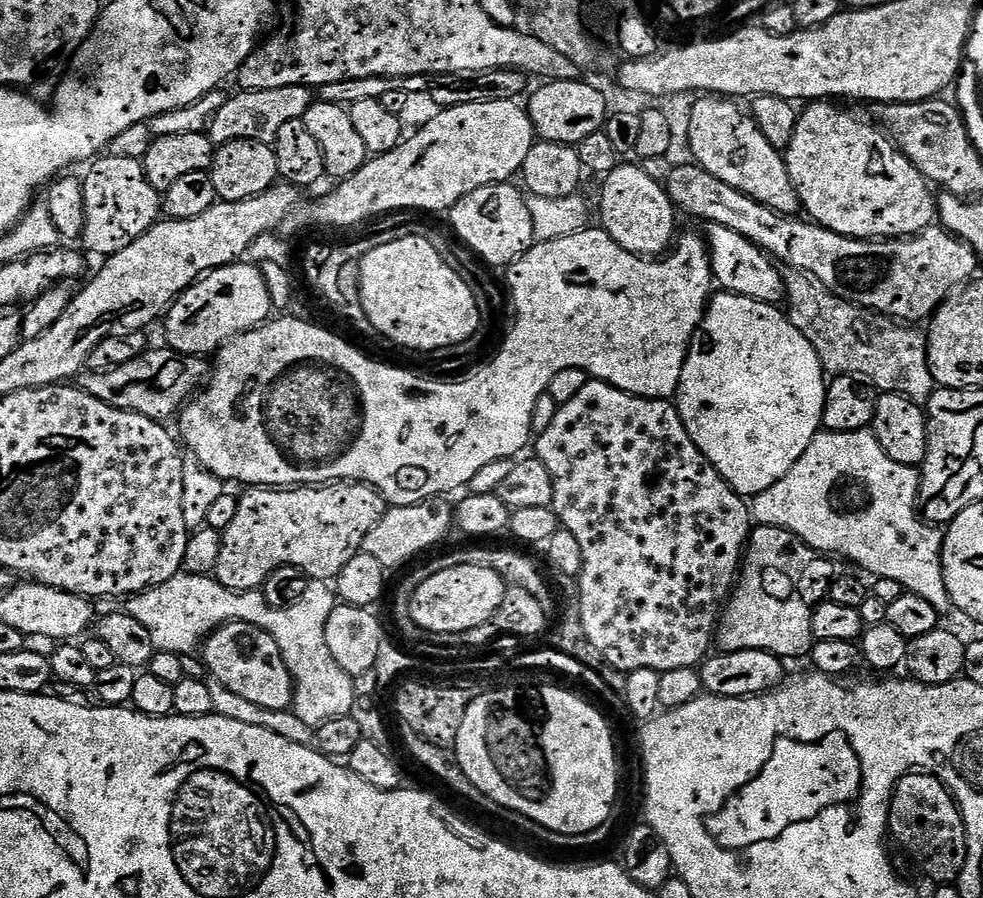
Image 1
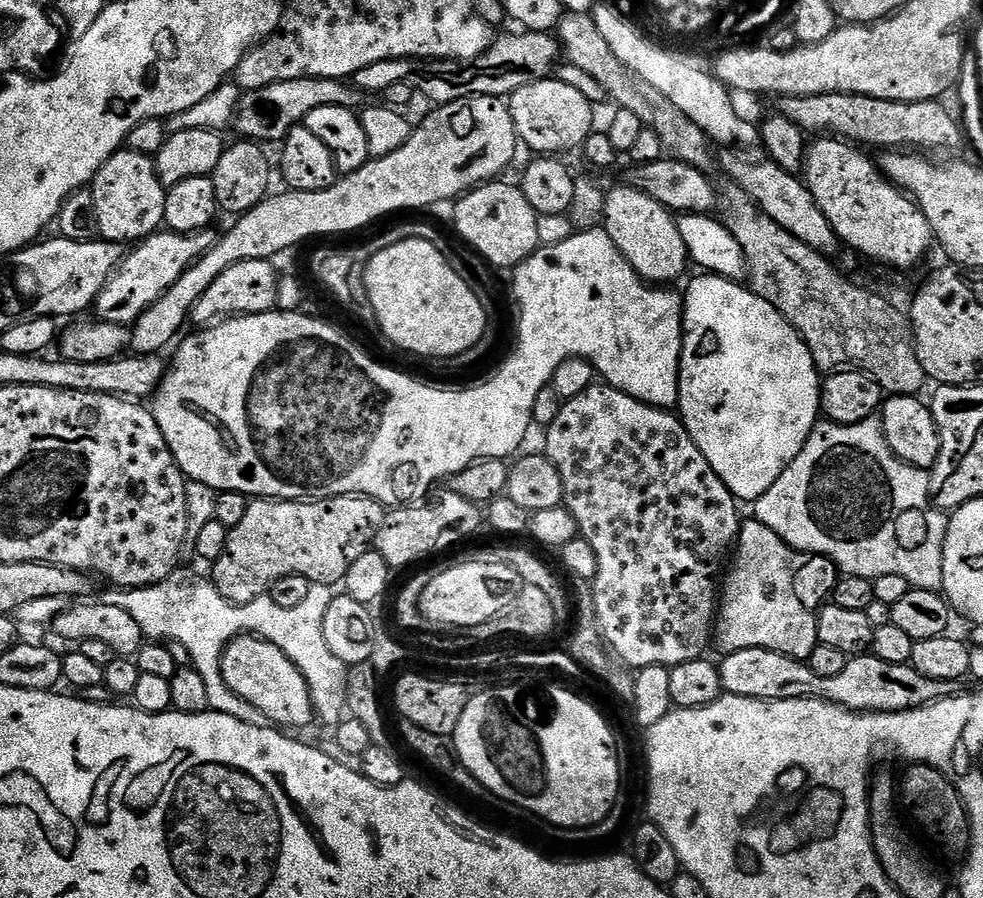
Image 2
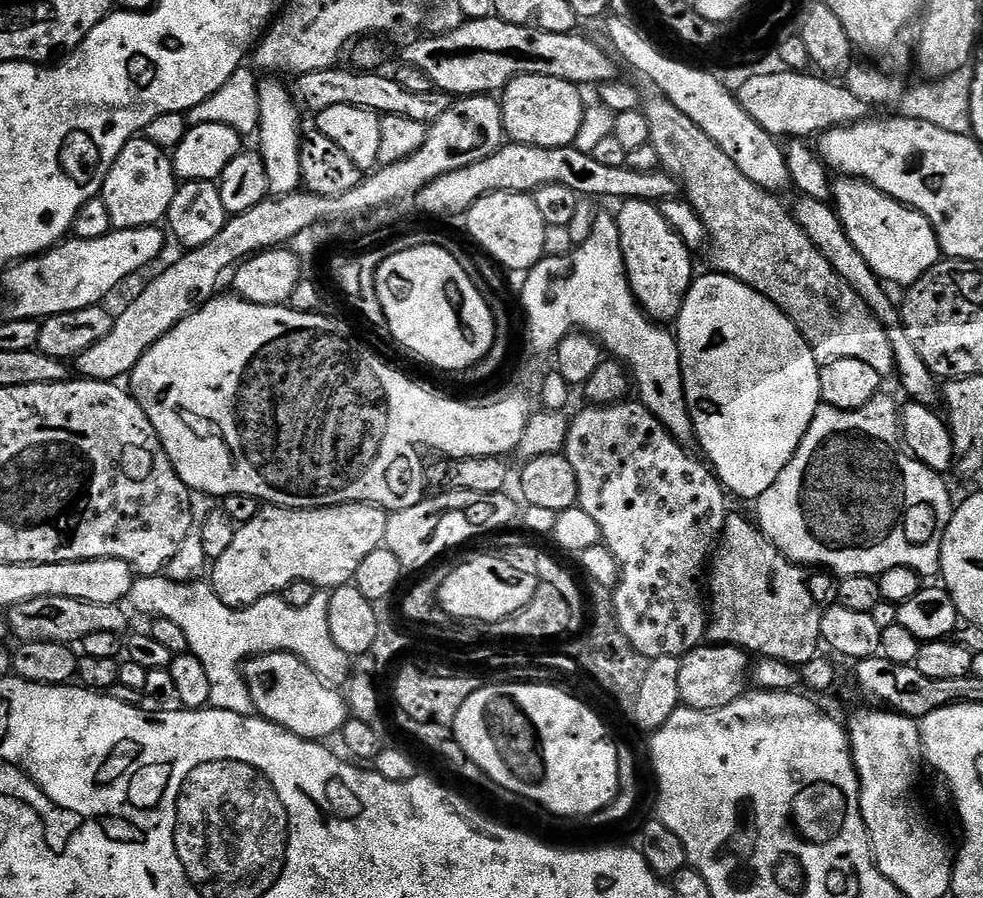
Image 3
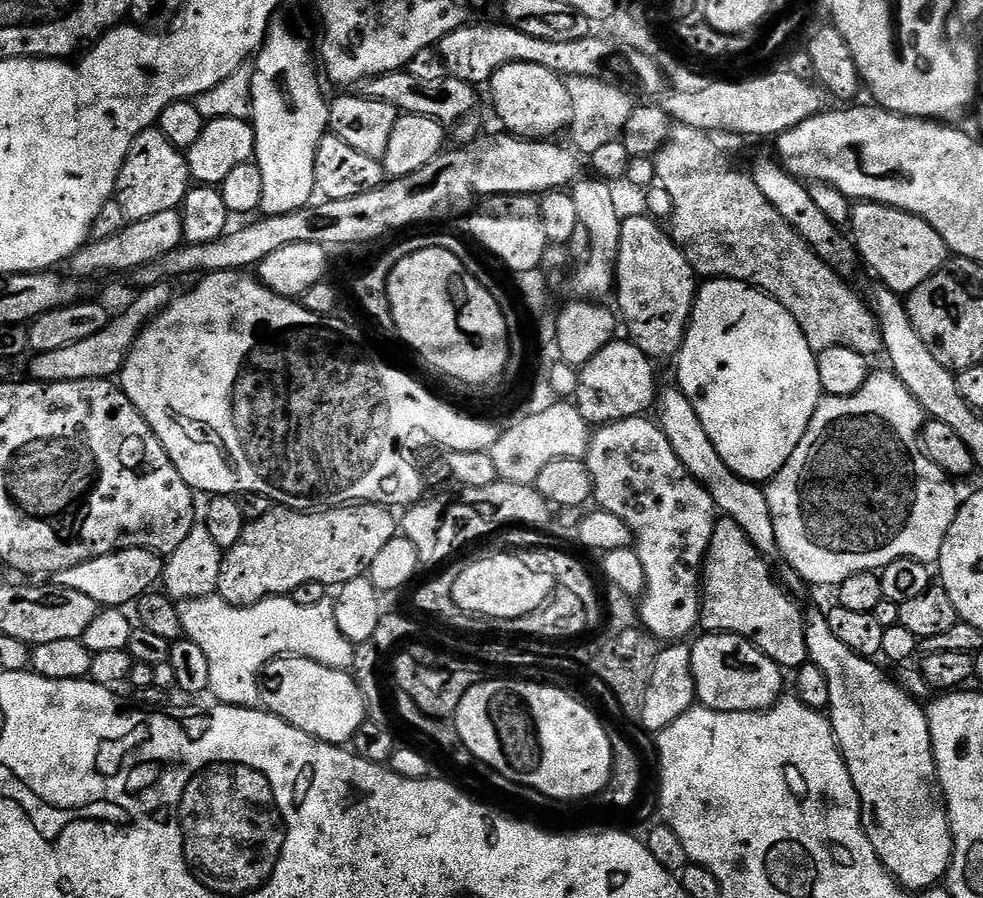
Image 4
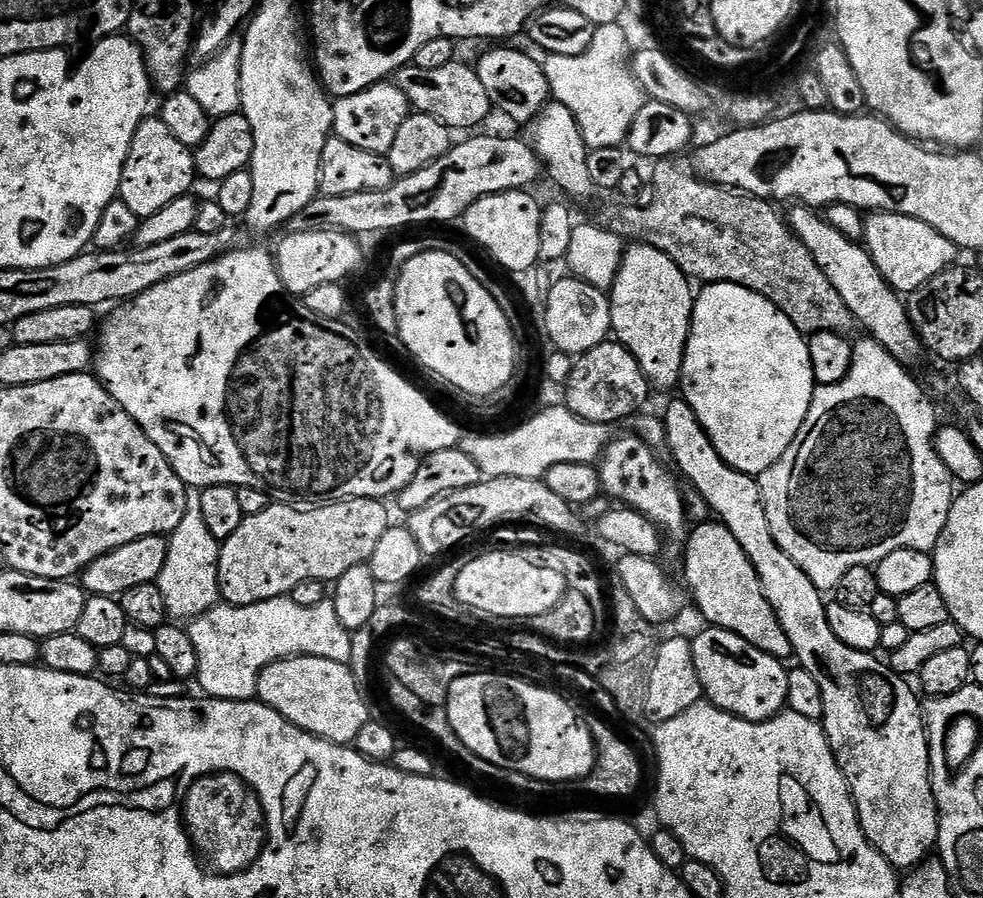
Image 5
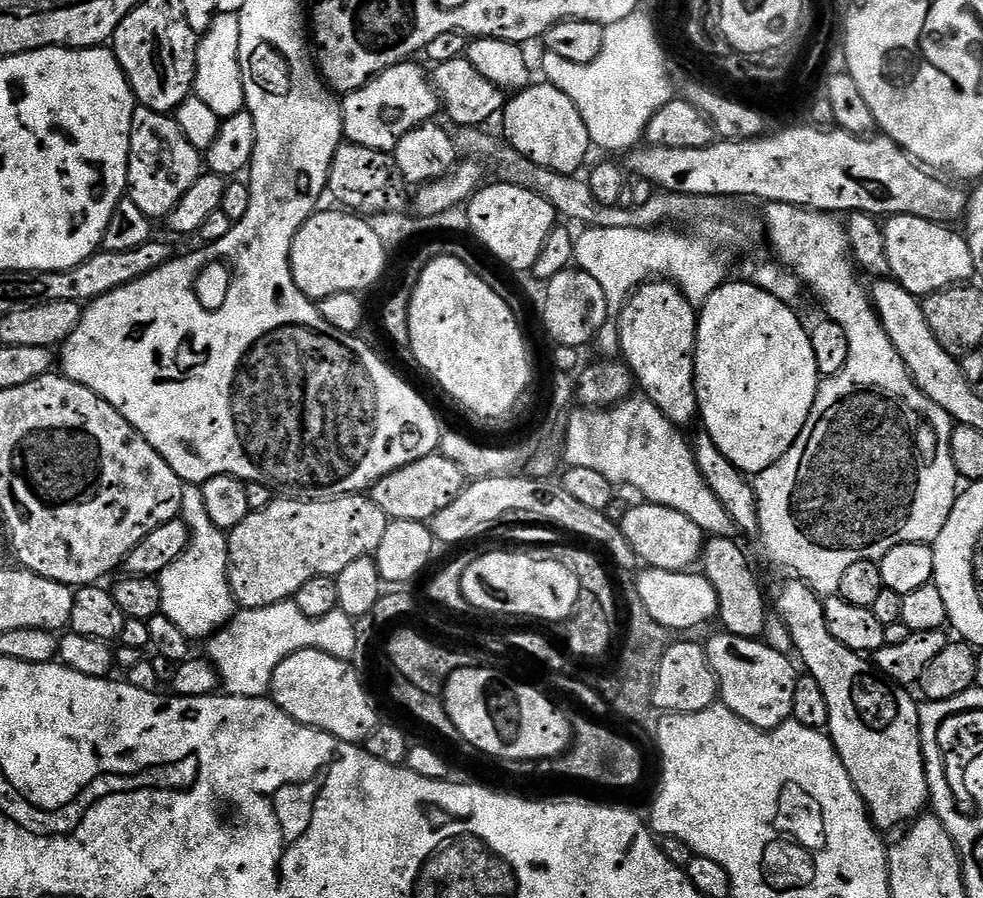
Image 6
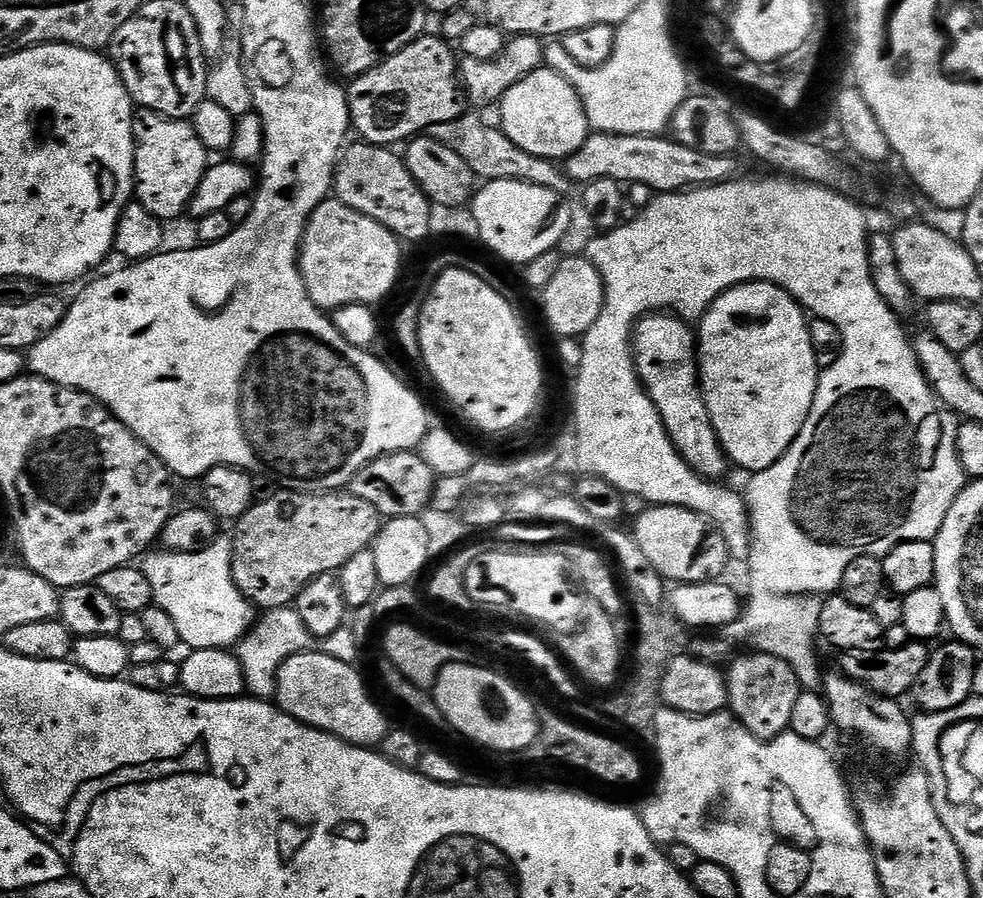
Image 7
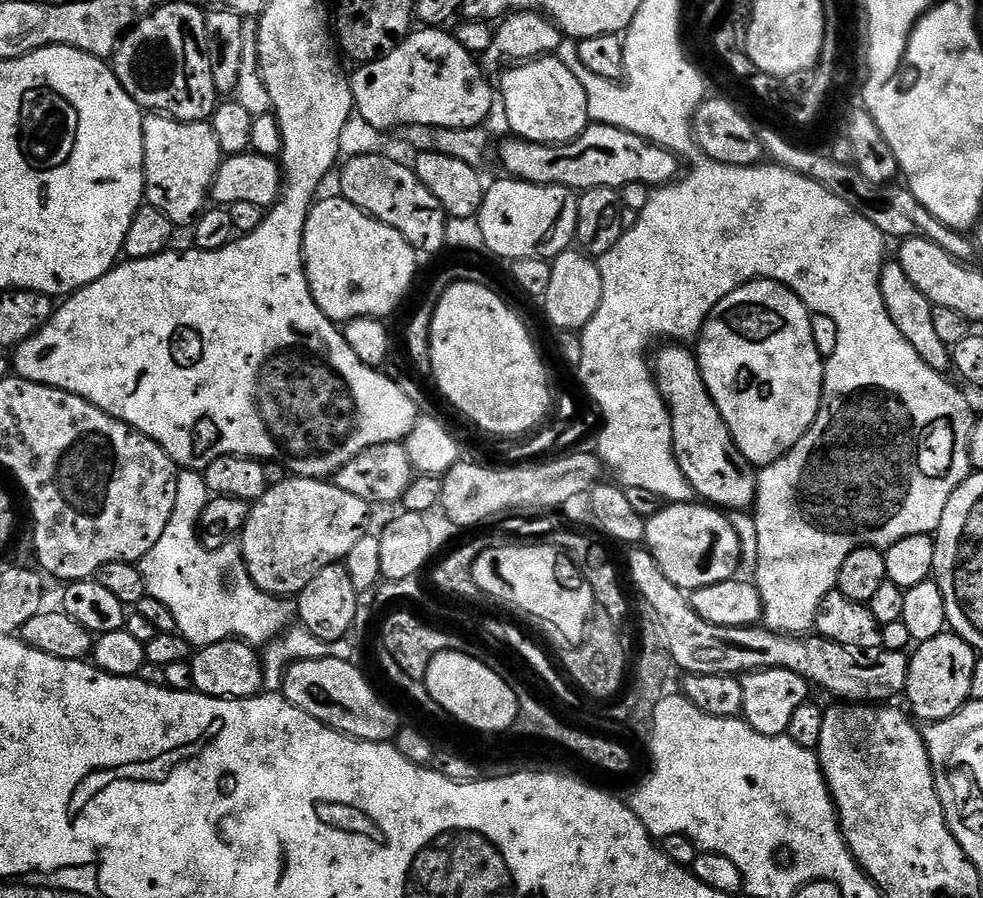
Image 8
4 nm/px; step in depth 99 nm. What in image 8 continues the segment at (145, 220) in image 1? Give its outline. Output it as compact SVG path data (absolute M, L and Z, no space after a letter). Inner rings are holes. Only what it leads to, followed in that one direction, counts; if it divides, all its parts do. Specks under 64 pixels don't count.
M148 114L140 125L144 147L144 199L157 208L173 226L191 225L205 211L212 180L220 169L222 153L208 122L174 120L163 114Z

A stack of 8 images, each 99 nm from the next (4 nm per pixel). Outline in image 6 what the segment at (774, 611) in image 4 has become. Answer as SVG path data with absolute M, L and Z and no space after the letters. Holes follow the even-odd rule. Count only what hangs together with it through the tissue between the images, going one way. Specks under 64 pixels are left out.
M716 536L707 541L704 545L704 555L702 557L702 574L714 586L718 594L720 610L718 613L719 623L724 623L723 631L729 636L741 636L747 640L755 640L763 637L766 632L766 623L768 612L764 609L764 592L760 589L760 584L756 581L756 572L752 569L752 564L748 561L748 556L731 540L728 536Z

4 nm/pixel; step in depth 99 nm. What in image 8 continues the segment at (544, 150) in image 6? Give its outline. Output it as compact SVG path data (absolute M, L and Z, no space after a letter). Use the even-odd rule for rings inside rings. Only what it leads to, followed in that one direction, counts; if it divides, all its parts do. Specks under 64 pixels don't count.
M555 55L517 63L500 78L498 100L504 103L504 116L512 127L513 137L535 144L565 144L578 138L578 134L588 128L590 121L586 90L582 90L582 82L578 82L571 68Z

